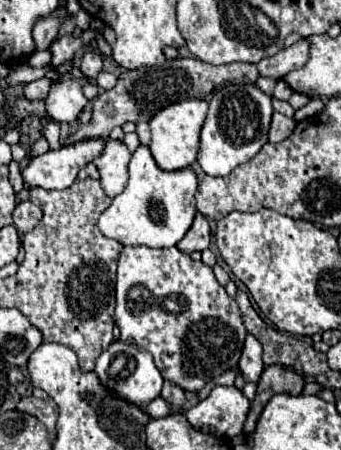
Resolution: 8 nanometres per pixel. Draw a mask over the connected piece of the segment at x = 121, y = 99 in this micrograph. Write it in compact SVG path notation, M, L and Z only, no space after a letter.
M175 58L167 60L163 66L153 66L153 68L139 68L139 70L125 70L115 88L101 92L93 100L93 116L89 124L79 124L79 128L67 136L65 146L83 142L83 140L95 140L95 138L109 138L109 132L115 126L123 126L125 122L141 122L141 120L151 120L153 112L165 108L165 104L173 104L177 100L185 98L205 98L211 94L215 88L245 78L249 82L255 82L259 78L259 70L255 64L249 62L233 62L233 64L223 64L223 66L211 66L207 62L201 62L197 58Z

